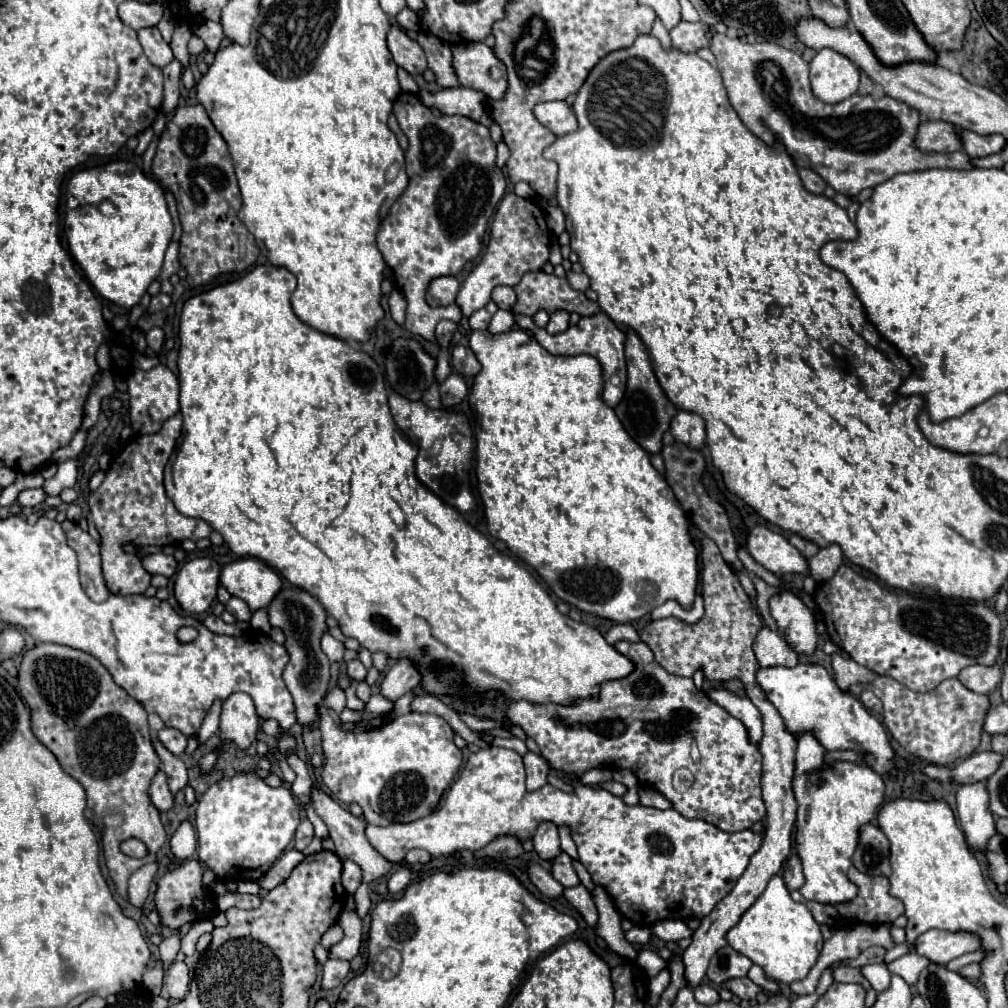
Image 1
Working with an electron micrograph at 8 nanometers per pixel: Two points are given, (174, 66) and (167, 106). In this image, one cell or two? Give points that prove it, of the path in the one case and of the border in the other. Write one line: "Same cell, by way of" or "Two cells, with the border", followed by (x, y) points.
Same cell, by way of (172, 86)

